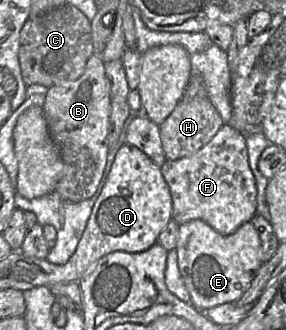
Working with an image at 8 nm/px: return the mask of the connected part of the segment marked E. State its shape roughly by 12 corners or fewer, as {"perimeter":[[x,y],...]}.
{"perimeter":[[251,221],[179,226],[178,267],[202,312],[240,299],[263,265]]}

